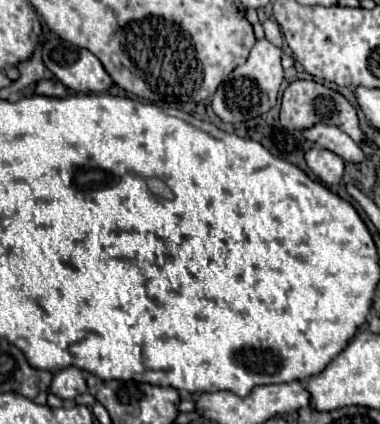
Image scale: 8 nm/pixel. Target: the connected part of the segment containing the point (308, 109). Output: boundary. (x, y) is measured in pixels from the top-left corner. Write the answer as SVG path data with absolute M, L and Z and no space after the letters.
M293 81L293 83L289 83L289 87L283 93L283 103L281 103L279 119L281 119L281 125L285 129L307 129L307 127L311 127L315 123L337 125L353 141L357 141L357 143L363 141L363 131L359 127L357 111L353 109L353 105L341 93L321 85L317 81Z

